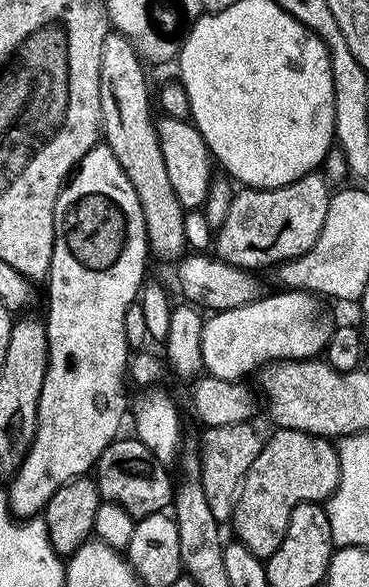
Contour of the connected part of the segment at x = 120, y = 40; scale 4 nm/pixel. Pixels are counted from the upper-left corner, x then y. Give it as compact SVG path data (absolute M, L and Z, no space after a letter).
M109 33L106 37L106 41L102 45L102 65L100 66L100 125L102 128L102 139L106 146L114 153L116 157L118 157L118 163L122 165L122 169L126 173L128 177L130 177L130 181L134 185L134 189L138 193L138 197L142 201L142 207L144 209L144 216L146 217L146 225L148 226L148 242L150 244L151 250L153 252L156 251L160 255L166 255L170 259L174 259L174 261L179 260L181 256L185 254L189 250L188 243L192 246L192 249L204 249L204 246L209 246L210 240L213 238L214 231L213 228L209 227L207 218L199 210L192 209L189 210L186 214L186 208L183 204L180 203L179 197L176 196L174 189L170 183L170 177L166 175L166 161L164 160L164 154L162 153L162 149L160 148L160 135L156 131L157 120L155 118L152 119L152 105L154 109L154 99L148 96L148 79L144 76L144 67L145 64L142 62L140 58L140 54L137 53L136 47L125 37L125 35L121 35L119 33Z

